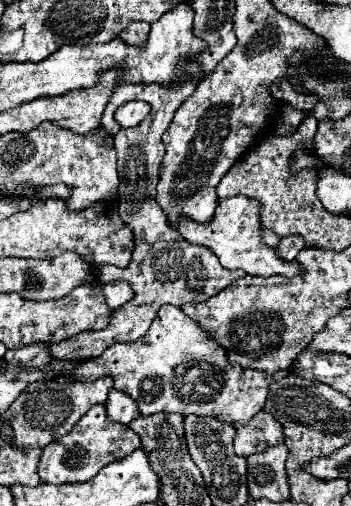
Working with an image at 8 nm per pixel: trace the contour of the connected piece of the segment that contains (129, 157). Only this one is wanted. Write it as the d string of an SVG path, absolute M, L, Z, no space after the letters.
M198 80L184 82L182 86L160 86L160 84L122 84L112 94L110 104L124 104L128 100L144 100L152 106L150 114L136 126L136 128L122 128L114 136L114 146L117 152L117 169L120 175L118 188L118 212L124 224L132 228L134 234L134 254L128 264L128 268L120 270L114 266L98 266L98 280L102 284L124 280L132 284L134 296L128 300L128 304L114 310L110 324L104 330L96 332L80 332L80 336L72 336L68 340L62 340L58 344L52 344L50 352L58 360L90 360L100 356L110 344L116 342L134 342L150 328L158 308L162 304L198 304L212 296L216 296L220 290L224 290L234 280L246 276L246 272L240 270L226 270L218 264L218 258L208 252L204 246L194 246L186 242L176 230L170 228L168 218L164 216L164 210L156 202L156 182L158 182L158 168L164 156L164 144L162 134L170 126L174 112L180 108L180 104L192 96Z

